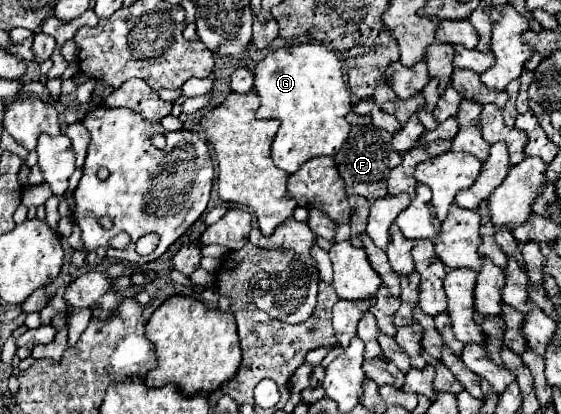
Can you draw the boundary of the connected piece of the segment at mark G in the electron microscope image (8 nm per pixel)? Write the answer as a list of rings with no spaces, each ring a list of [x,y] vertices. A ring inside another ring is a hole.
[[[295,45],[271,51],[257,67],[255,67],[255,93],[261,99],[261,107],[257,109],[257,119],[279,119],[281,127],[273,141],[273,161],[279,169],[287,173],[295,173],[305,161],[321,155],[337,155],[351,133],[351,125],[345,121],[345,115],[351,111],[351,95],[347,91],[343,69],[339,57],[329,51],[325,45]]]

